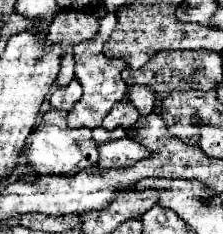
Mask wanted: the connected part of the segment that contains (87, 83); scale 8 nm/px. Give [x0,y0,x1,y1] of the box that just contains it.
[68,38,130,128]

